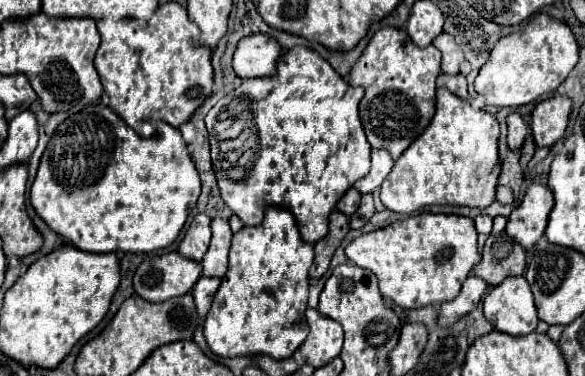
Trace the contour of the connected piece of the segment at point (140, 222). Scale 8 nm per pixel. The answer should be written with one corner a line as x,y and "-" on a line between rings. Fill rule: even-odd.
92,103
70,115
54,131
30,189
30,203
58,235
82,251
150,253
168,247
178,237
198,195
200,177
188,153
188,145
176,127
158,123
156,135
146,139
126,127
108,105

